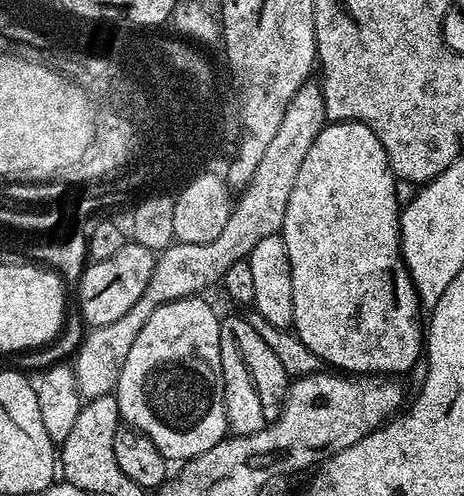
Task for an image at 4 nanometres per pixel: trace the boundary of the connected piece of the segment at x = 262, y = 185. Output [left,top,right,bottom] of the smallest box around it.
[73,84,327,399]

